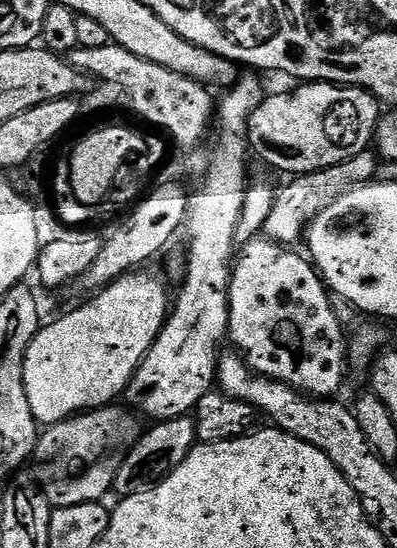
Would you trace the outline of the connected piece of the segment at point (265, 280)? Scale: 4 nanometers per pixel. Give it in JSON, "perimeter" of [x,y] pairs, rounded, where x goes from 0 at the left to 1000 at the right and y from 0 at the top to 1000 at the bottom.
{"perimeter":[[[668,431],[645,432],[607,451],[605,462],[587,480],[579,504],[579,593],[574,597],[574,617],[577,622],[589,622],[587,637],[607,644],[642,682],[660,682],[665,688],[683,690],[698,697],[723,697],[751,717],[768,719],[793,730],[831,730],[849,721],[841,717],[859,708],[861,695],[872,690],[872,675],[877,677],[877,617],[874,611],[861,611],[866,608],[861,586],[851,582],[846,569],[831,558],[831,536],[821,516],[811,513],[801,495],[763,465],[761,473],[756,465],[738,464],[730,456],[738,454],[683,442]]]}

